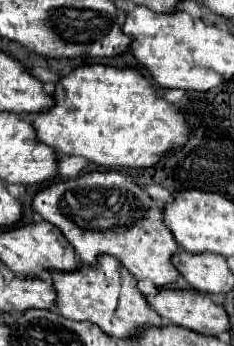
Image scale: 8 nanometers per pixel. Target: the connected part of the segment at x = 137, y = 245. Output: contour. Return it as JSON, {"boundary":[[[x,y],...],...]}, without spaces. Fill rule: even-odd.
{"boundary":[[[115,170],[83,172],[73,180],[51,182],[33,196],[33,208],[43,220],[53,222],[67,242],[75,248],[79,260],[95,264],[97,254],[115,256],[137,280],[151,280],[163,288],[179,272],[171,264],[171,254],[179,250],[171,230],[163,224],[161,204],[153,202],[131,178]]]}

